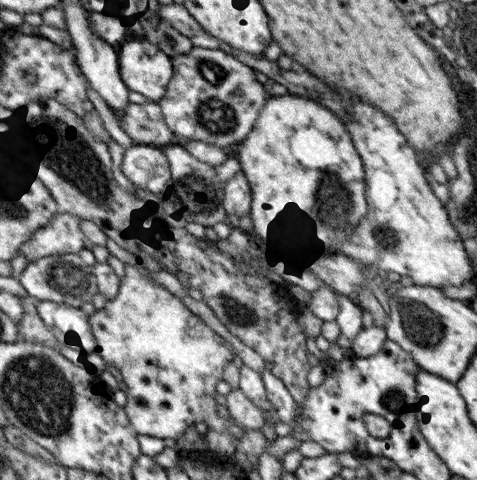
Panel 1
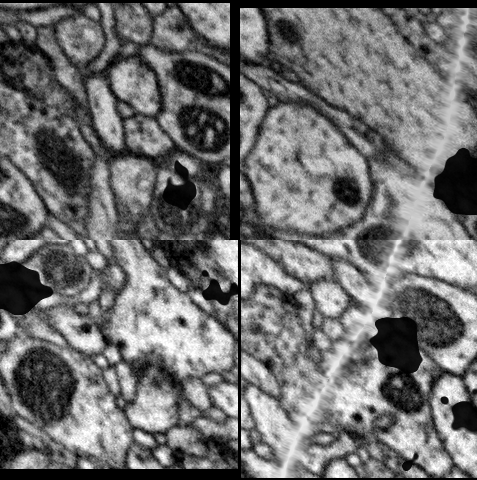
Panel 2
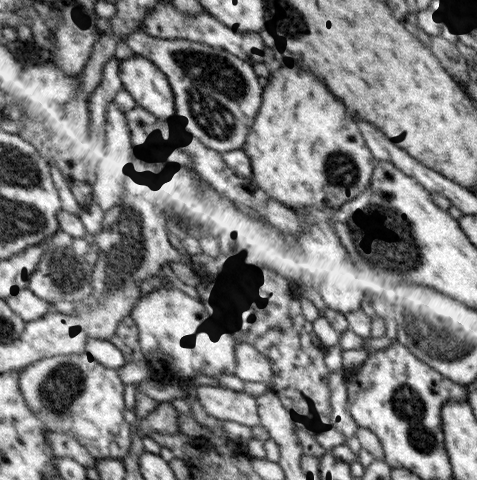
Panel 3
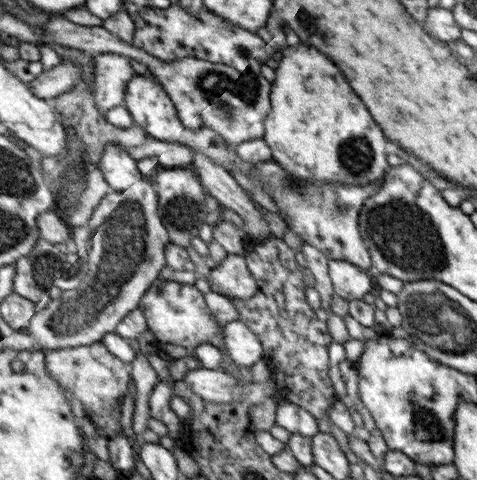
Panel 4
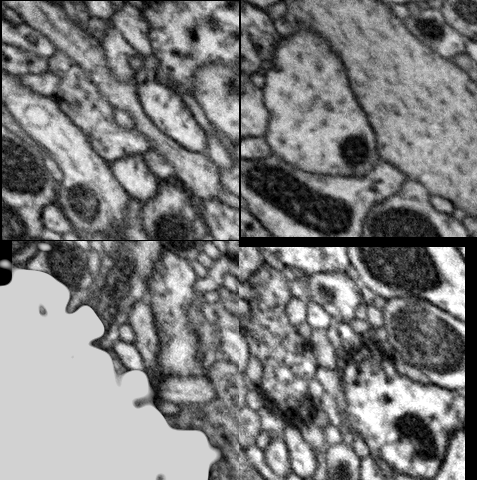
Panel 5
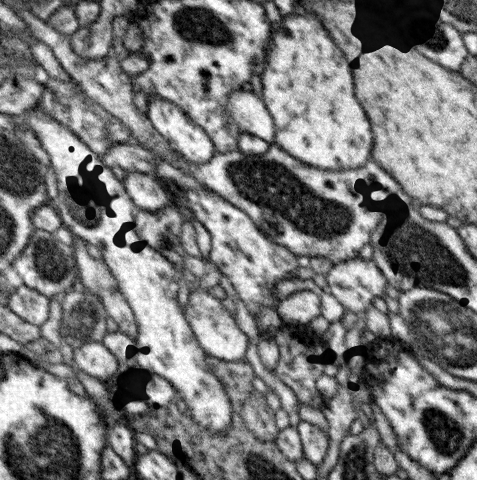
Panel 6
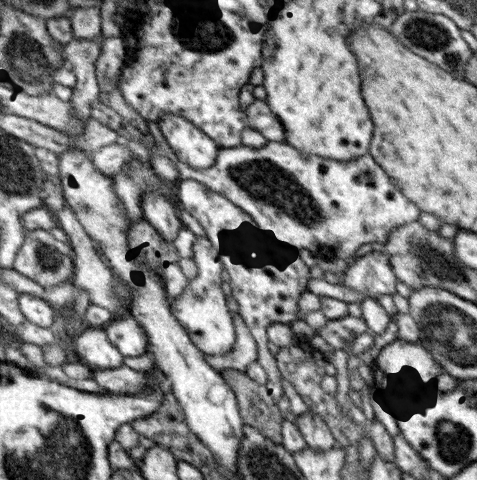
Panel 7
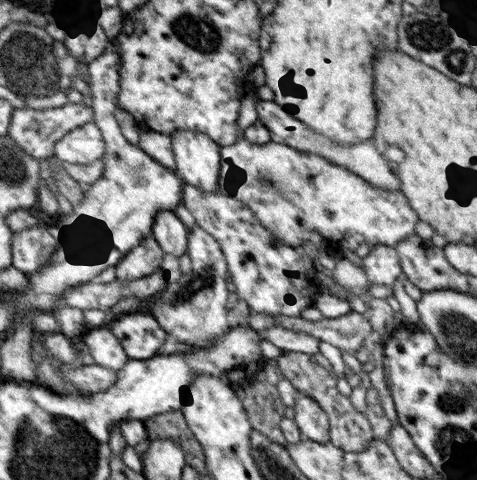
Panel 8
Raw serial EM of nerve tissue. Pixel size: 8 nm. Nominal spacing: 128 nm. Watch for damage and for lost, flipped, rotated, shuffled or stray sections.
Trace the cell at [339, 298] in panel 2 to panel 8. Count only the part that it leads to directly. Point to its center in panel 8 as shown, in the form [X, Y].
[382, 265]

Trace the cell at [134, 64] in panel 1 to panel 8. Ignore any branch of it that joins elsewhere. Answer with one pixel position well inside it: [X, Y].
[198, 158]

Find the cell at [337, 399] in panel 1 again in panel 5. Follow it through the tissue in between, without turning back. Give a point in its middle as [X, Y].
[407, 424]

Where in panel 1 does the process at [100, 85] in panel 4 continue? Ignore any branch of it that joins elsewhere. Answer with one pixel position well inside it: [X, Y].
[171, 361]

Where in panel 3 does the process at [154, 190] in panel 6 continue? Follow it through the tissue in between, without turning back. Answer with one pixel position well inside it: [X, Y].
[118, 141]

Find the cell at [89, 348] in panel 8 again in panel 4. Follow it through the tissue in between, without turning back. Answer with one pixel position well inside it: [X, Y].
[91, 375]

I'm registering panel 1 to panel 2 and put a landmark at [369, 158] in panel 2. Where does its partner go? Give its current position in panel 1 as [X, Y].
[370, 145]

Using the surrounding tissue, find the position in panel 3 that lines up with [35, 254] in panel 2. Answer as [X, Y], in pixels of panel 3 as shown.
[44, 263]

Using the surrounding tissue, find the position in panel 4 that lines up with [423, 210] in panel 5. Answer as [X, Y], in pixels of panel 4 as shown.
[428, 205]

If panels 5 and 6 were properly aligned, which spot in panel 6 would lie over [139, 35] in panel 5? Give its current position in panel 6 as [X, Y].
[137, 35]

